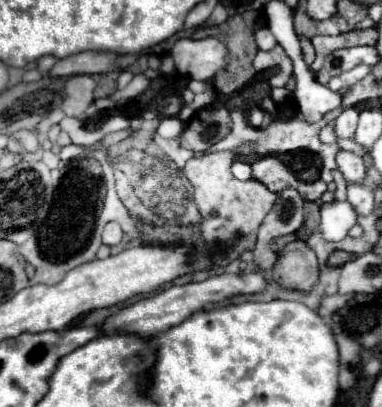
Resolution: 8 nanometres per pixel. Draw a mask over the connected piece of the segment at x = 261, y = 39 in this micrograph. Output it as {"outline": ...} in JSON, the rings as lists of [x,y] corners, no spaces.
{"outline":[[[260,28],[256,30],[256,44],[260,50],[272,50],[276,46],[276,38],[268,28]]]}

